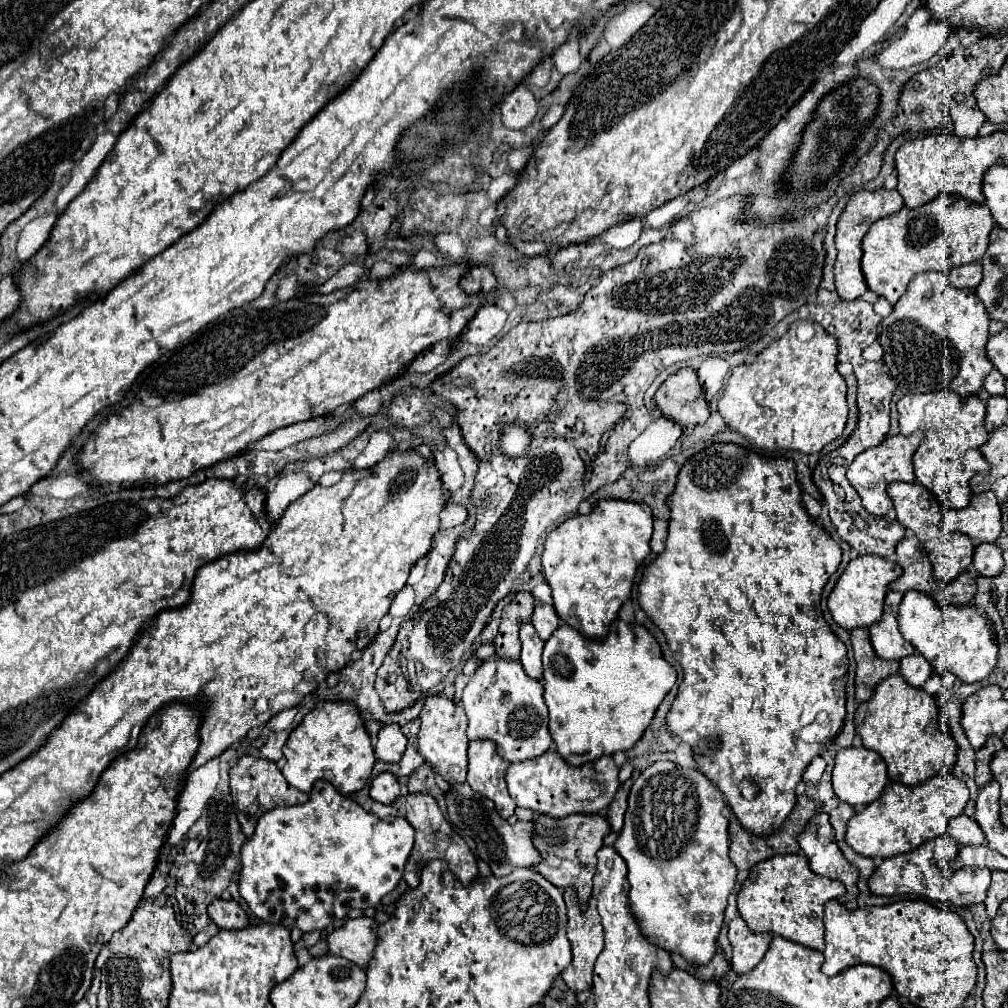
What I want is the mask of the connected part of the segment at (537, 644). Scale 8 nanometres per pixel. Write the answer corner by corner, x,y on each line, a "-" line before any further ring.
531,623
521,625
519,631
521,643
523,643
523,651
521,651
521,665
525,669
525,673
533,679
541,679
543,677
543,665
541,665
541,651
543,651
543,641
539,639
535,627

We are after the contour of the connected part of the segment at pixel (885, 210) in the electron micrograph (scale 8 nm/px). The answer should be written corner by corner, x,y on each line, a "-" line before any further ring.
879,189
879,191
857,191
855,195
851,195
843,215
839,217
837,237
835,237
835,247
837,247
835,287
837,287
841,299
855,301
867,291
867,283
865,283
865,277
861,273
861,241
863,241
863,237
867,235
867,231
871,229
871,225
877,219
895,215
901,207
903,207
903,199
901,199
899,191

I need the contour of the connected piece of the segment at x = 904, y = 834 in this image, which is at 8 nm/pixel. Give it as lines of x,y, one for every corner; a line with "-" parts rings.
953,773
935,775
933,779
927,779
917,787
909,787
903,783
889,783
881,793
881,797
875,799
875,803
867,805
861,813
849,819
845,839
855,853
873,859
887,859
901,853
909,853
917,849
921,843
944,834
953,837
961,847
983,845
985,837
981,827
973,817
967,817
963,813
967,801
969,801
969,789

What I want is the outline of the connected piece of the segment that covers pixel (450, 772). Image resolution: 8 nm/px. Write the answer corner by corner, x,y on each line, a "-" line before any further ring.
445,695
427,697
425,707
421,711
421,729
417,735
417,751
419,755
431,763
431,767
447,781
447,783
465,783
467,781
467,715
461,707
457,707

